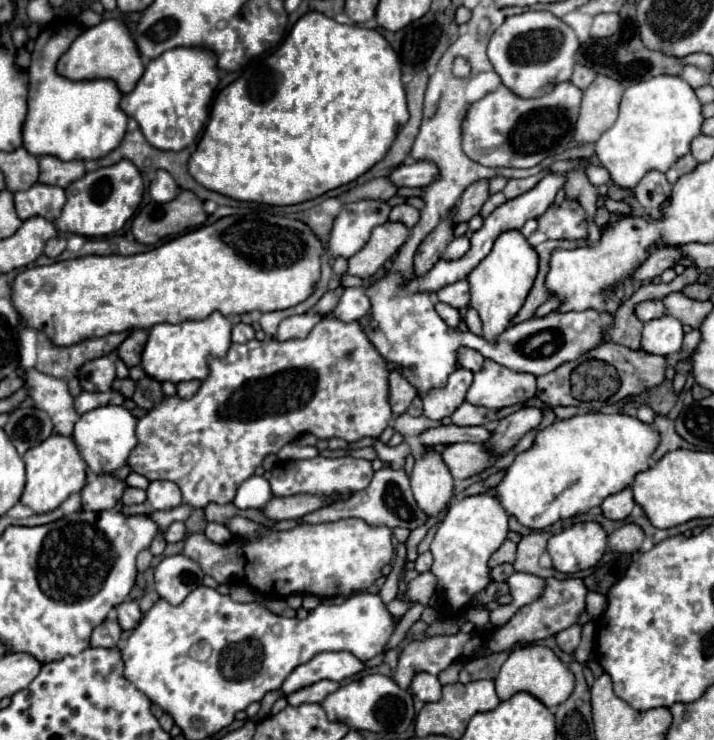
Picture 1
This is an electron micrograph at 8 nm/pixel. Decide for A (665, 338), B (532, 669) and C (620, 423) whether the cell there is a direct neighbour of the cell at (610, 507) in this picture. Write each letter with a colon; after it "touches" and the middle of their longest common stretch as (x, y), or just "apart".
A: apart
B: apart
C: touches (613, 494)

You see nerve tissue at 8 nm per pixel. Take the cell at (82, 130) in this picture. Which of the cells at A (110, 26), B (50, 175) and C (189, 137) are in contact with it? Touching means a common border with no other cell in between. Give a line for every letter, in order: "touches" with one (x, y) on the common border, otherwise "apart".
A: touches (83, 80)
B: touches (64, 160)
C: touches (121, 108)

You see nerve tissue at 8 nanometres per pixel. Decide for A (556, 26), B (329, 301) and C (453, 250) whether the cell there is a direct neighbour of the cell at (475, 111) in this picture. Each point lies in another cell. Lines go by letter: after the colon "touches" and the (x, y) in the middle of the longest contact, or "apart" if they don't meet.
A: touches (532, 96)
B: apart
C: apart

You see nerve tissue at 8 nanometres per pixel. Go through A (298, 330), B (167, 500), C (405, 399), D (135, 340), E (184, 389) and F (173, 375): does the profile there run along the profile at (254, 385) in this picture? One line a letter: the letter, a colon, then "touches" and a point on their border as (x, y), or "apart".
A: touches (299, 338)
B: touches (173, 482)
C: touches (388, 395)
D: apart
E: touches (192, 396)
F: touches (213, 357)

